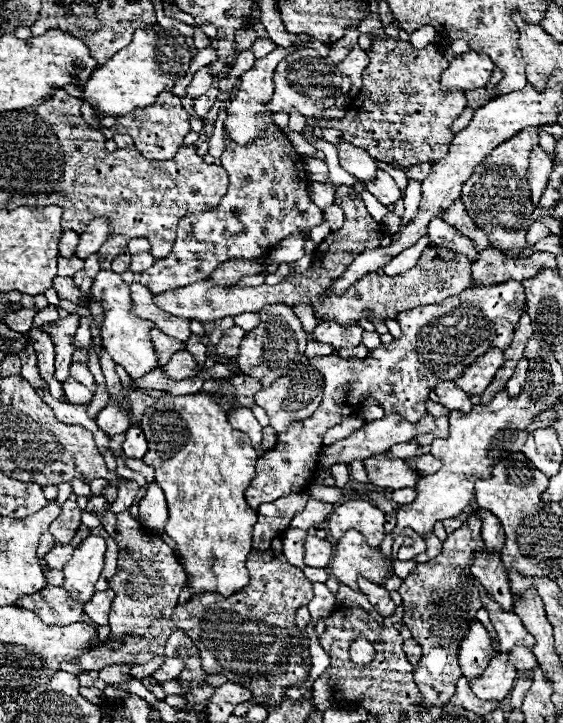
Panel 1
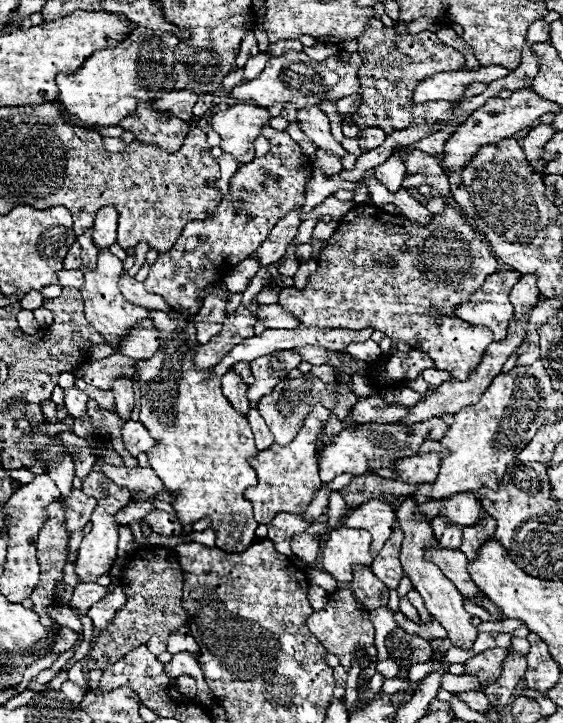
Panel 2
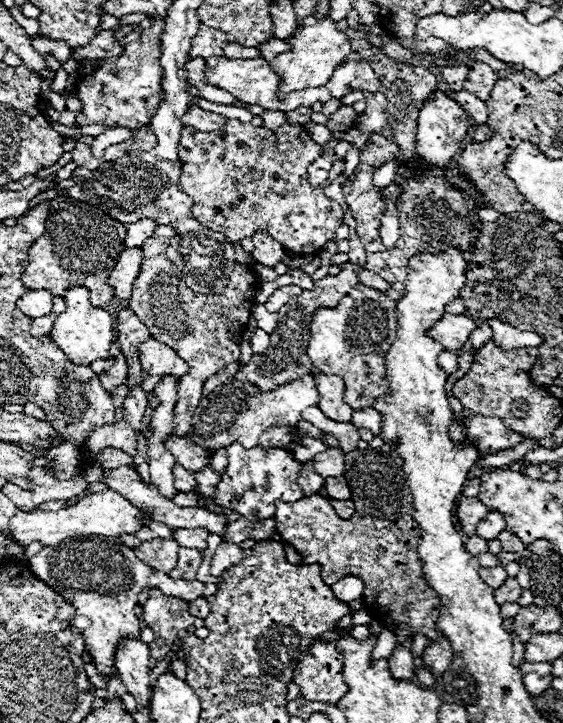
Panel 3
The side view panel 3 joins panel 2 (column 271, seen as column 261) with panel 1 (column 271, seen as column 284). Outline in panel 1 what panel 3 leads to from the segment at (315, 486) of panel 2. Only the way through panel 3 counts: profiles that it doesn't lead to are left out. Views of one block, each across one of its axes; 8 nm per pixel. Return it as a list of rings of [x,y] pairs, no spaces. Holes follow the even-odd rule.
[[[508,280],[498,286],[468,288],[458,296],[450,296],[440,304],[426,304],[400,312],[396,322],[402,328],[402,336],[390,344],[380,344],[364,360],[346,360],[336,354],[310,358],[308,364],[324,376],[324,398],[316,412],[302,422],[288,426],[288,432],[278,434],[278,442],[272,450],[256,462],[256,478],[246,488],[246,500],[256,510],[262,502],[274,502],[288,494],[306,490],[306,482],[314,478],[318,466],[316,456],[322,448],[322,434],[340,422],[340,416],[350,416],[356,404],[374,398],[378,392],[378,406],[384,408],[386,416],[400,414],[408,422],[418,422],[426,414],[426,400],[436,390],[438,380],[456,380],[462,376],[472,360],[480,358],[488,348],[508,348],[516,320],[524,312],[524,288],[516,280]],[[342,380],[360,380],[358,392]]]

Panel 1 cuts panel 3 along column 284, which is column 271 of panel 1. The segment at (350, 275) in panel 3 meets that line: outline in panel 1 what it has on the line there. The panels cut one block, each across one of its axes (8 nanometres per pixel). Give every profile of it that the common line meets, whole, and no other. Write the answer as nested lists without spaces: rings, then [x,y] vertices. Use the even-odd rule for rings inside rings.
[[[270,304],[268,308],[262,308],[258,316],[260,326],[256,326],[248,332],[248,336],[244,336],[236,362],[244,374],[258,378],[262,386],[268,388],[268,384],[284,376],[284,372],[290,372],[302,360],[306,350],[306,332],[302,330],[300,320],[294,316],[288,304]]]

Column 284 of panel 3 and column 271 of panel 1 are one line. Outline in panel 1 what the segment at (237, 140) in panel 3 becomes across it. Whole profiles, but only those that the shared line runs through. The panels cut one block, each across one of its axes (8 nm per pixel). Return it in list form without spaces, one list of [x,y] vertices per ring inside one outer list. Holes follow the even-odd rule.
[[[274,124],[264,130],[264,136],[258,136],[256,142],[248,146],[240,146],[228,136],[224,138],[226,148],[222,152],[222,168],[230,176],[230,186],[228,194],[222,198],[222,202],[206,212],[200,214],[188,214],[180,220],[178,230],[176,230],[176,242],[172,252],[166,258],[158,258],[152,268],[142,272],[140,282],[152,292],[152,294],[162,294],[166,290],[176,290],[182,286],[188,286],[196,280],[208,278],[222,262],[226,260],[256,260],[268,252],[268,248],[274,248],[280,240],[302,232],[310,234],[310,230],[318,224],[324,222],[322,210],[310,200],[308,196],[308,176],[304,170],[304,158],[294,150],[286,134],[276,128]]]

